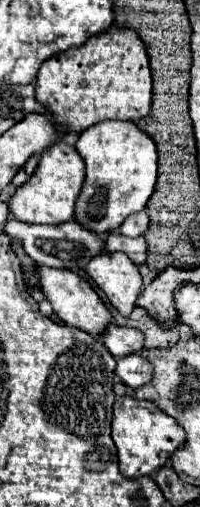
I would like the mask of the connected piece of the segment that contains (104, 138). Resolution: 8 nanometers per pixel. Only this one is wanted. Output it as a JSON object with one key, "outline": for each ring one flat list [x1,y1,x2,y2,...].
{"outline":[[101,121,89,129,85,129,79,135,79,141,75,143,79,155,85,161,85,183,75,203,75,223,83,225,85,229,103,235,105,231,113,233,113,229,119,229,119,225,133,213,139,213,145,209,149,197,155,189,157,179,157,149,155,143,131,121]]}

